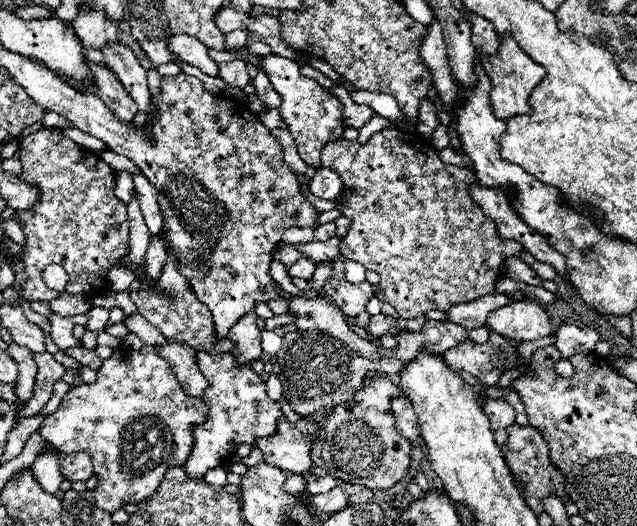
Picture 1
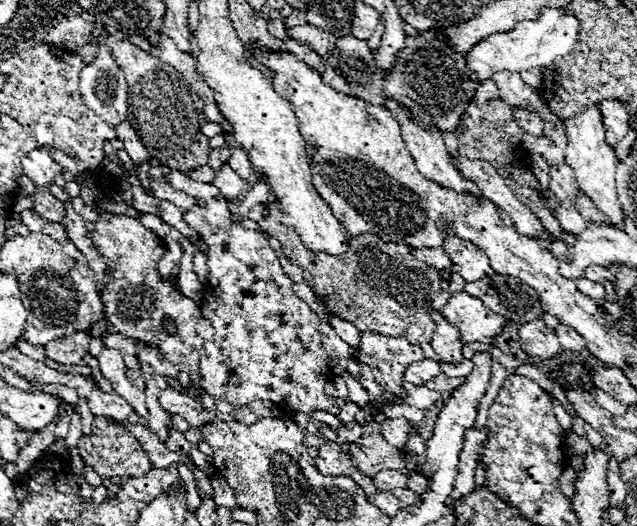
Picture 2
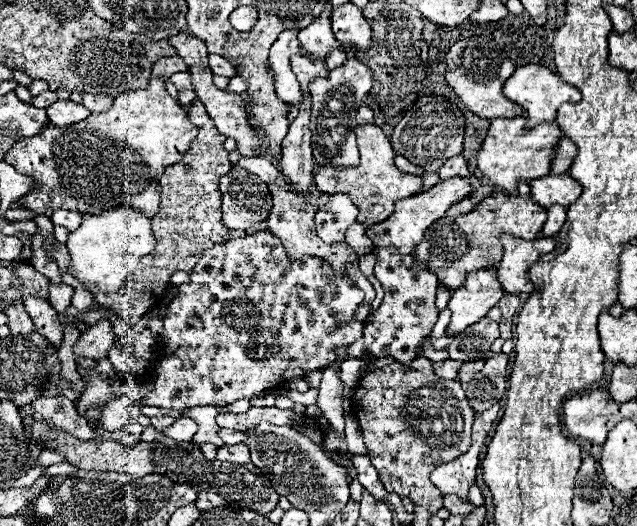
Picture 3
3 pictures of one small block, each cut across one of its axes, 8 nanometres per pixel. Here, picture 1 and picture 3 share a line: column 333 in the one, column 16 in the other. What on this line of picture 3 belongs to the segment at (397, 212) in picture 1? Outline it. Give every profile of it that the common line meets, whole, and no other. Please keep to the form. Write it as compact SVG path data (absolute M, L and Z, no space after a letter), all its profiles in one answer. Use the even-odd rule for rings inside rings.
M152 78L144 90L126 90L114 98L108 112L90 114L86 120L72 126L46 126L38 136L18 140L4 156L4 162L16 170L34 178L38 188L20 199L20 202L38 214L52 216L56 208L68 208L74 212L104 212L104 208L116 208L116 204L132 204L152 218L160 204L160 176L168 164L180 160L196 138L198 128L186 118L186 110L178 106L166 92L162 78Z

